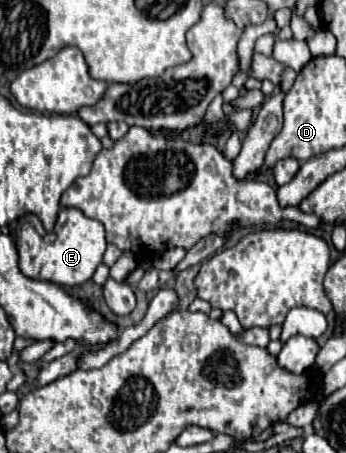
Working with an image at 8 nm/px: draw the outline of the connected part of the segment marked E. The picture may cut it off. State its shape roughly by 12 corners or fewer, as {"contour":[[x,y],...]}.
{"contour":[[62,208],[52,232],[18,220],[28,278],[78,286],[106,250],[104,226]]}

